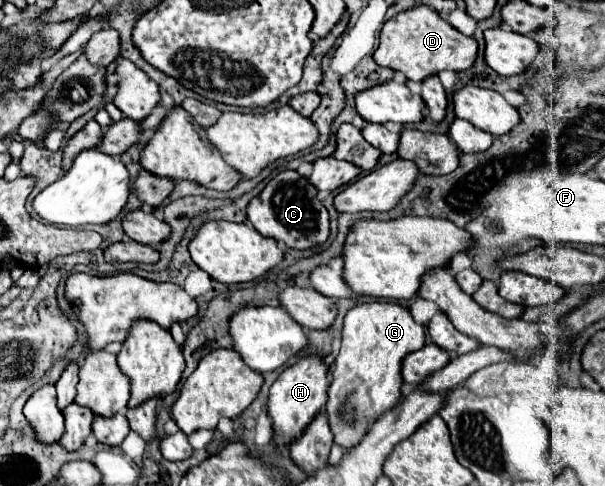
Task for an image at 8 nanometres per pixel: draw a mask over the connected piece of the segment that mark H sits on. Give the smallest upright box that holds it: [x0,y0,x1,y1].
[268,353,328,445]

